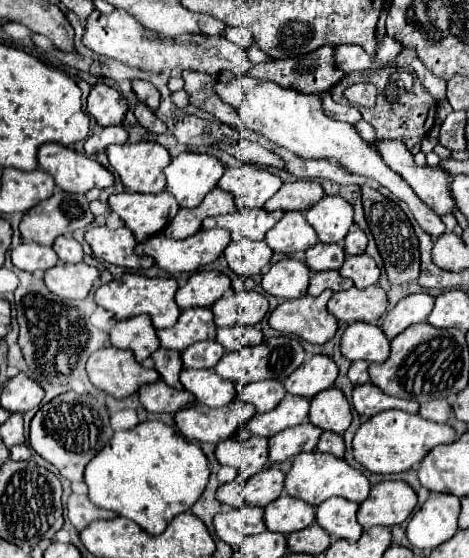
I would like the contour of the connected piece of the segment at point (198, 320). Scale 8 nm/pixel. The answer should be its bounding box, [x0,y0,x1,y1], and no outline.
[157,308,217,352]

